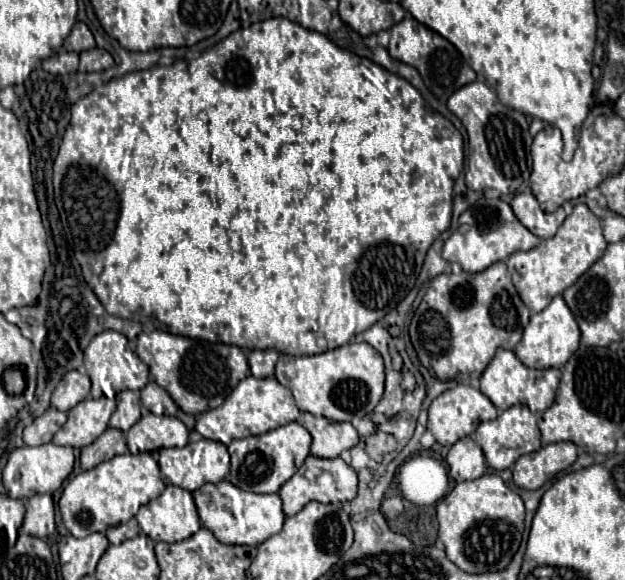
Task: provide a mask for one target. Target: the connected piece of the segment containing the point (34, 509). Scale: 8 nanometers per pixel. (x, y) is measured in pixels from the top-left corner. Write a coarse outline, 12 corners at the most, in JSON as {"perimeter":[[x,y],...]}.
{"perimeter":[[49,494],[27,500],[21,530],[37,538],[55,532]]}

